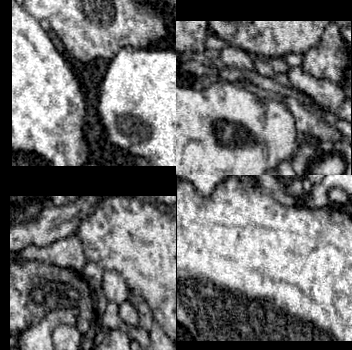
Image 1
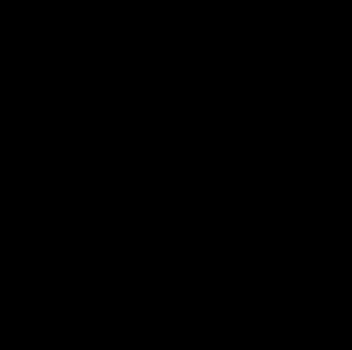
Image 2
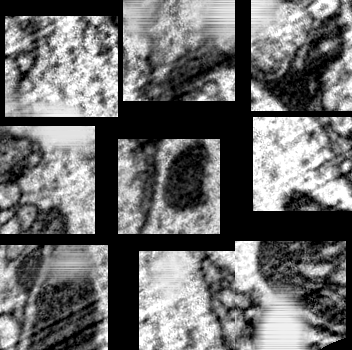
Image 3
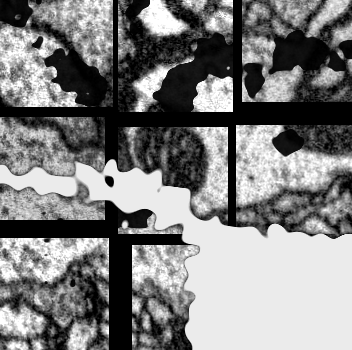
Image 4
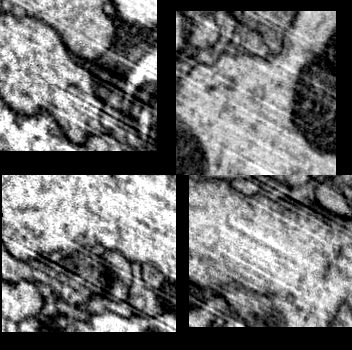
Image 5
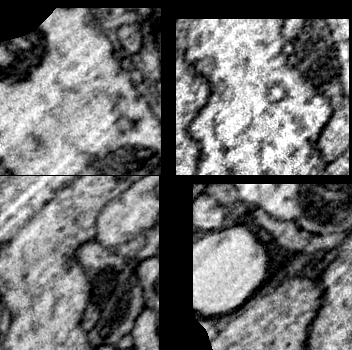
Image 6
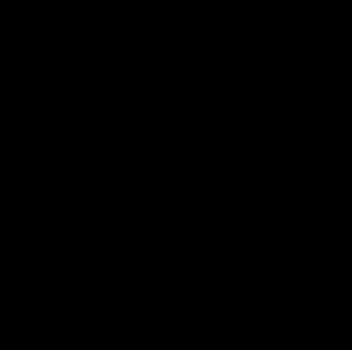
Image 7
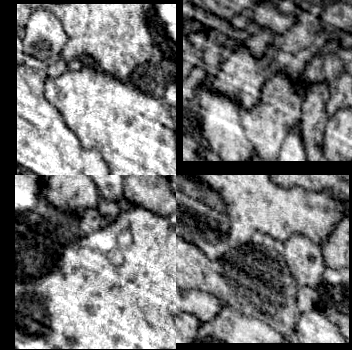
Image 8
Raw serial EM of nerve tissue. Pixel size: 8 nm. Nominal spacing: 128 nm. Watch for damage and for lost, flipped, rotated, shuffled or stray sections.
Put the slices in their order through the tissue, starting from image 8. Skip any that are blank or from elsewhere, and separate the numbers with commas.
8, 6, 5, 4, 3, 1

